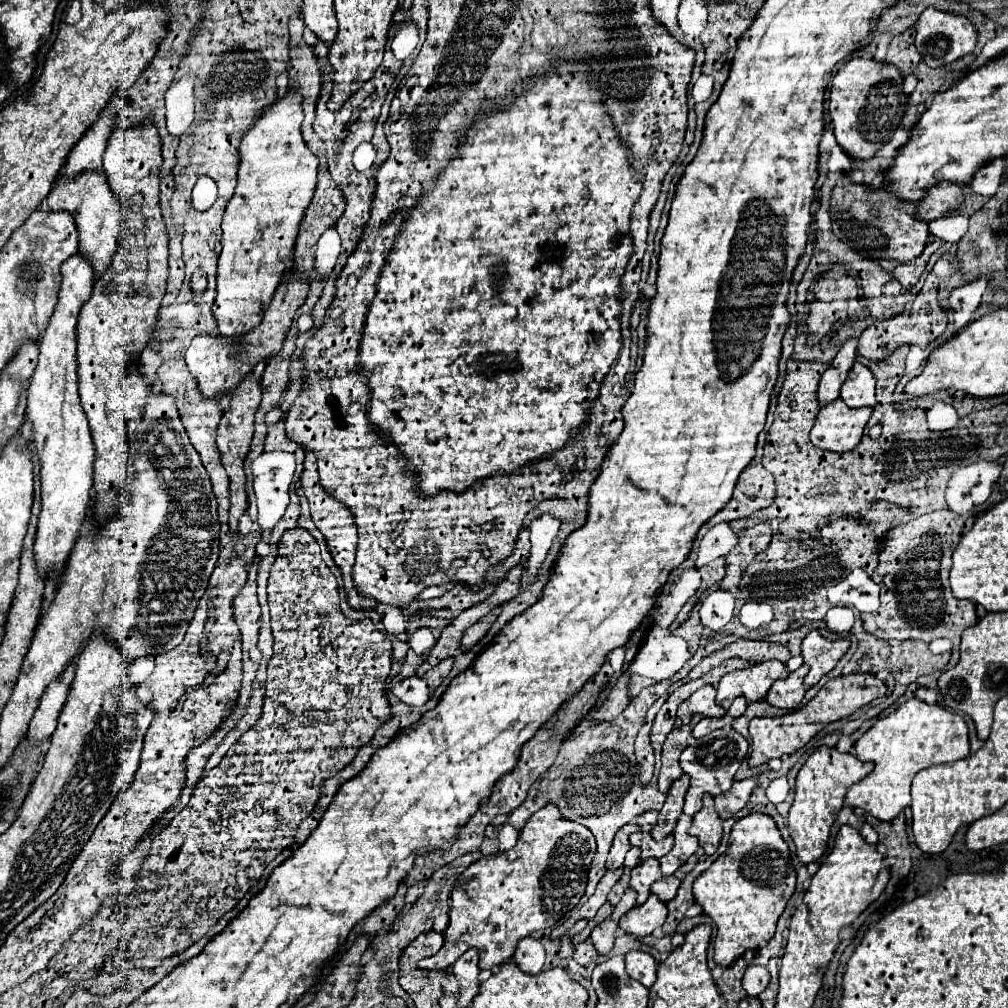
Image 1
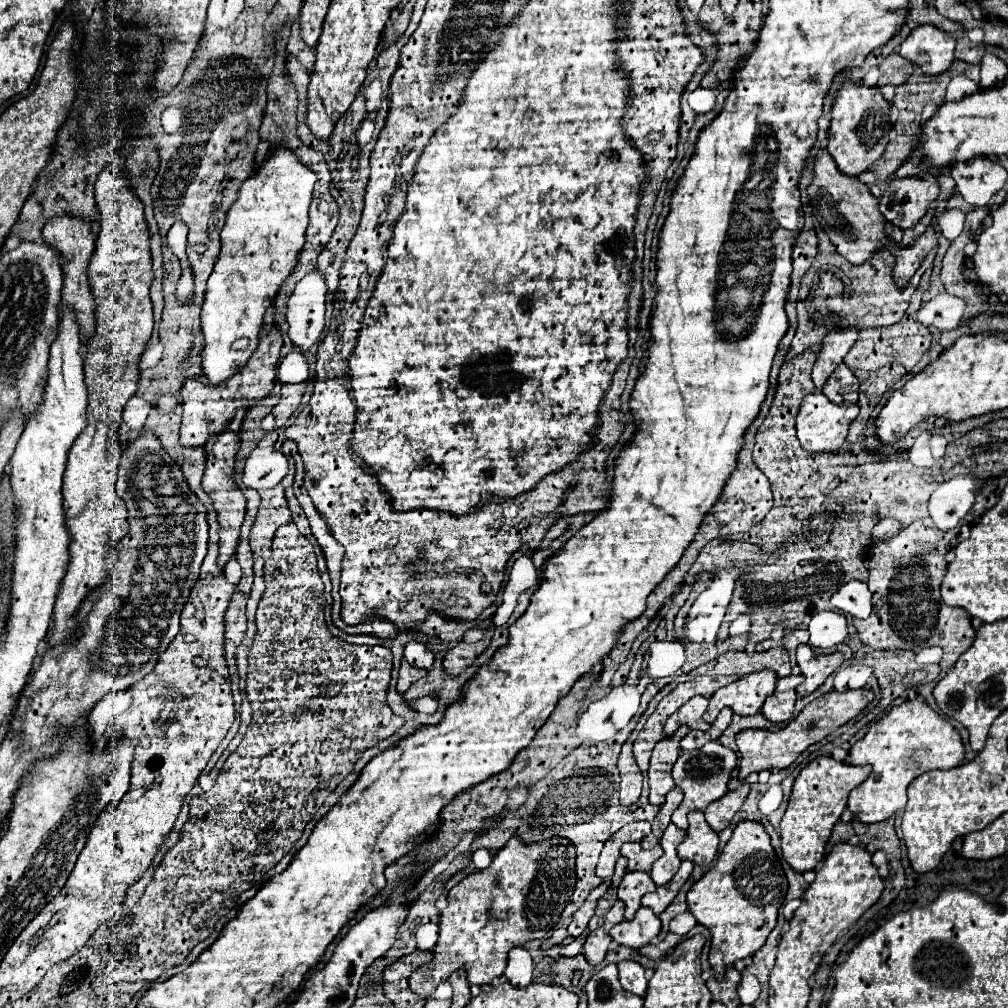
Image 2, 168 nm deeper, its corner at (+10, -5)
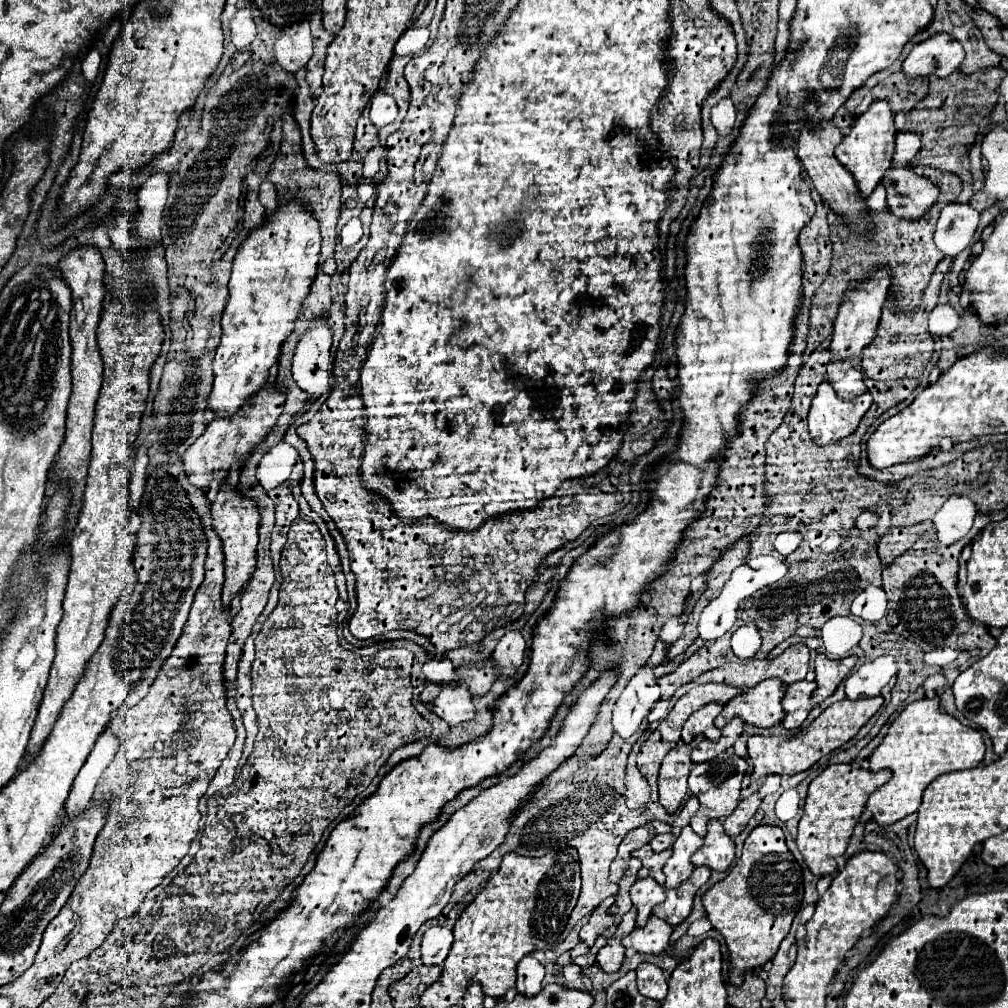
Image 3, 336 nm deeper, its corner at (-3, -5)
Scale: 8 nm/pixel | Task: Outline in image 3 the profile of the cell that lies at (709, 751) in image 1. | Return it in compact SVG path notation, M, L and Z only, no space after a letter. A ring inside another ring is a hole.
M722 752L718 758L706 764L694 764L690 778L688 778L688 786L690 786L690 792L700 800L700 810L690 820L690 826L698 836L706 836L708 820L712 818L720 820L720 818L730 816L730 812L734 812L734 808L740 802L740 782L746 774L746 768L748 768L746 760L730 752Z

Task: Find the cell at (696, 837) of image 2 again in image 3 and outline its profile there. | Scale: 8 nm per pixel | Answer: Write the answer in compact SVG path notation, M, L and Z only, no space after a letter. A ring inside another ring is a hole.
M710 820L708 834L704 836L704 846L692 856L692 864L724 872L732 864L732 860L734 860L734 842L724 832L720 820Z

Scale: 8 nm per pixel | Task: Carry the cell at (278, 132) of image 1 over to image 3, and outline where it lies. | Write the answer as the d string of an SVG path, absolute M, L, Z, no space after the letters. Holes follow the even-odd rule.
M298 200L280 206L272 218L266 218L266 222L260 228L254 228L242 242L232 266L232 278L228 284L230 298L222 316L222 340L214 358L214 386L208 396L208 410L214 412L214 416L234 416L234 412L238 412L238 408L256 396L268 382L270 368L278 364L282 344L294 332L294 322L302 312L302 300L310 294L310 286L318 274L320 242L318 220Z

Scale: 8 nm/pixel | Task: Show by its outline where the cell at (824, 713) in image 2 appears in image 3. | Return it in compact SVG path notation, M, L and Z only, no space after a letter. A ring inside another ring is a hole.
M882 696L876 698L862 698L858 702L850 702L848 698L832 704L826 708L810 726L802 728L796 736L750 736L748 738L748 756L754 764L752 780L758 780L762 776L778 774L778 776L792 776L798 772L808 770L812 764L816 764L822 756L830 754L832 750L838 750L848 740L852 740L858 730L878 712L878 708L884 704Z

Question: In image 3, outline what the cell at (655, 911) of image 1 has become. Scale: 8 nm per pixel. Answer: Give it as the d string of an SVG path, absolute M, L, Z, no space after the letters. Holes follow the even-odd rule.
M650 916L648 924L644 928L634 928L632 934L628 934L622 944L626 948L634 948L636 952L642 954L660 954L666 950L668 942L670 942L670 934L672 934L672 926L666 924L664 920Z

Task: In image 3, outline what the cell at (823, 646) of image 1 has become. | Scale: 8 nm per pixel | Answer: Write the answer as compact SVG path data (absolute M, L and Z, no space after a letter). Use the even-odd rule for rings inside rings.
M818 654L816 656L816 684L818 684L818 688L812 694L814 702L820 704L828 696L832 696L834 690L838 688L838 684L854 668L854 664L856 664L856 656L848 656L842 660L828 660L824 654Z

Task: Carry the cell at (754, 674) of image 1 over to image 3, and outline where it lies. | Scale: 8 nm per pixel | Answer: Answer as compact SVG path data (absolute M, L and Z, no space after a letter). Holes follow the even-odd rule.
M778 678L764 680L762 684L750 688L744 694L738 694L732 698L720 712L720 716L714 720L716 728L724 728L734 716L742 718L746 724L758 726L758 728L770 728L784 720L784 686Z

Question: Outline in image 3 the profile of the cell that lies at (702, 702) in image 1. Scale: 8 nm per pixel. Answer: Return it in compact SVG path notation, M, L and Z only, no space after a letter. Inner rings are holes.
M706 704L704 708L696 710L688 718L688 722L684 724L684 728L682 728L682 740L686 744L690 744L696 736L702 734L704 738L716 742L720 738L720 730L714 726L714 718L720 714L720 710L722 710L720 704Z

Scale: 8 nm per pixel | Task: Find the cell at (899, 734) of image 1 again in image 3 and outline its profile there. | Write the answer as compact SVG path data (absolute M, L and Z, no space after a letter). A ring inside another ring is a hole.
M922 698L910 702L890 724L886 738L870 756L870 770L890 768L894 774L882 788L870 794L866 808L872 810L874 820L880 826L894 824L904 816L918 812L922 792L932 780L946 772L976 768L984 760L984 752L986 746L982 734L974 728L960 724L954 716L946 714L940 708L938 698Z

